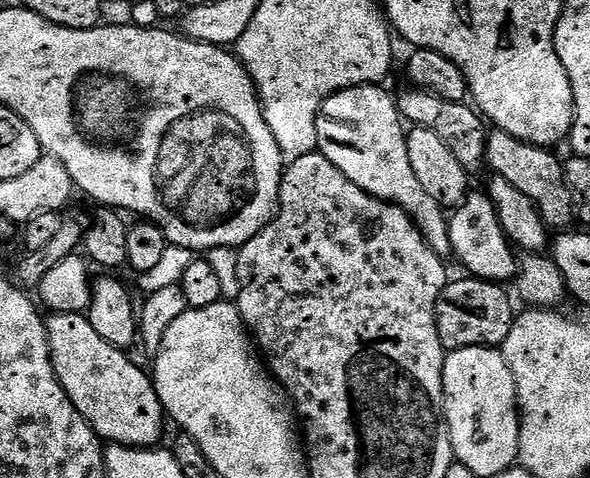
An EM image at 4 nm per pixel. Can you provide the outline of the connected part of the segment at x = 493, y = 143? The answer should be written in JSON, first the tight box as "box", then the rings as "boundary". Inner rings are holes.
{"box":[486,129,574,228],"boundary":[[[493,129],[488,135],[486,162],[495,177],[506,180],[518,192],[530,196],[538,208],[545,226],[549,228],[568,228],[574,222],[574,199],[564,183],[564,167],[561,159],[556,159],[551,149],[535,146],[529,142],[510,136],[510,132]]]}

